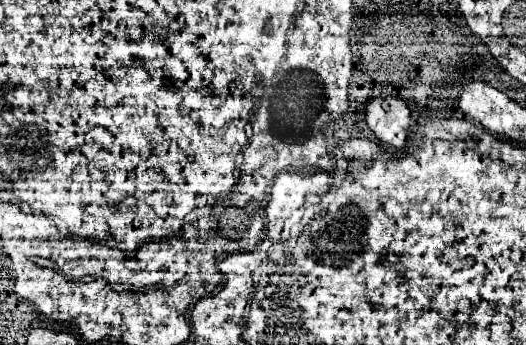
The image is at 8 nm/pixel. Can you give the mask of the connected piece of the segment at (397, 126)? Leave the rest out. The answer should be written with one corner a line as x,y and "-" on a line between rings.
380,96
366,104
366,124
384,144
402,148
410,130
410,108
402,98

